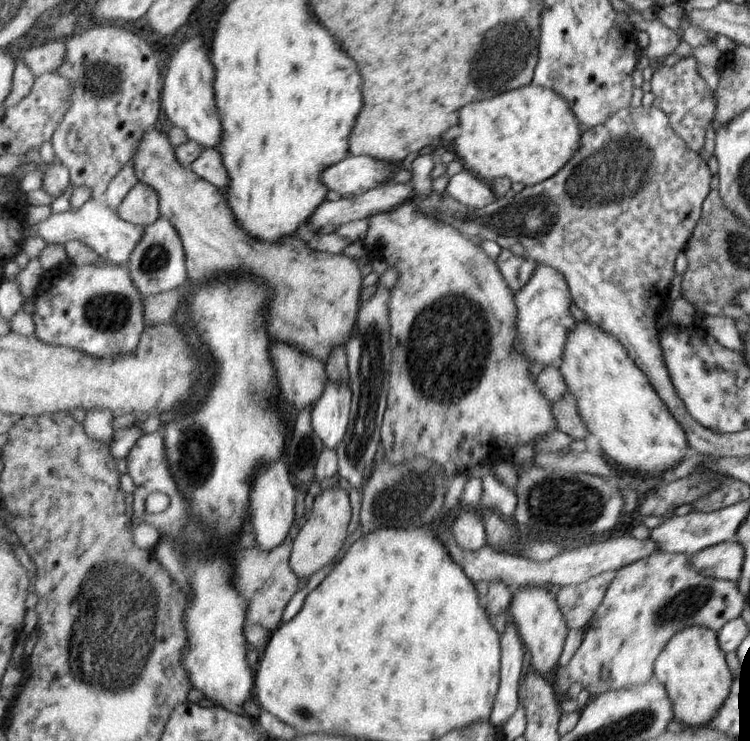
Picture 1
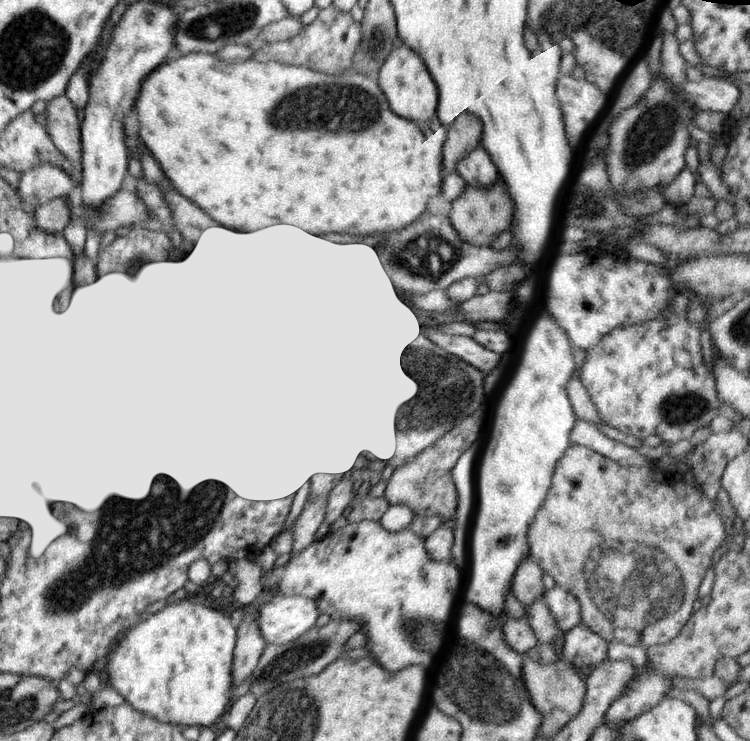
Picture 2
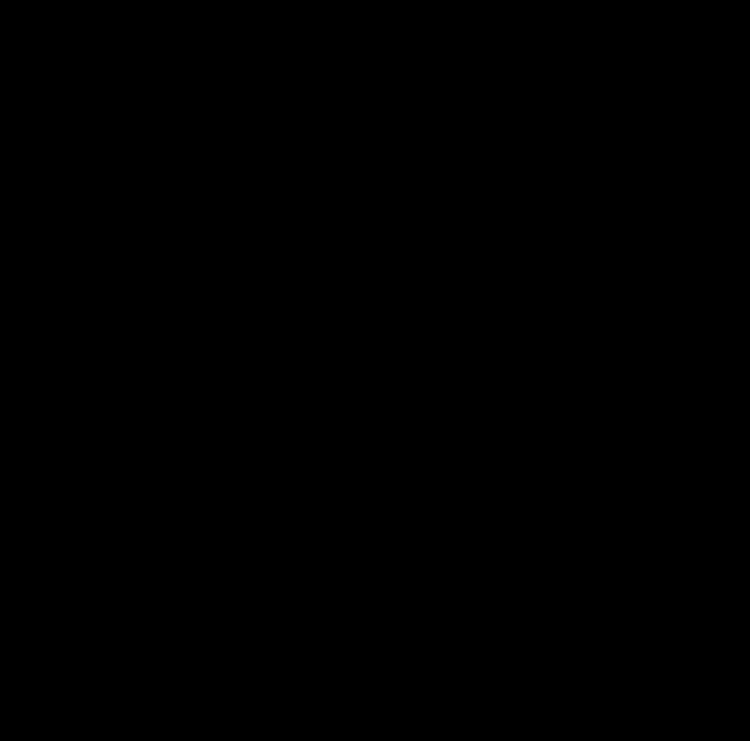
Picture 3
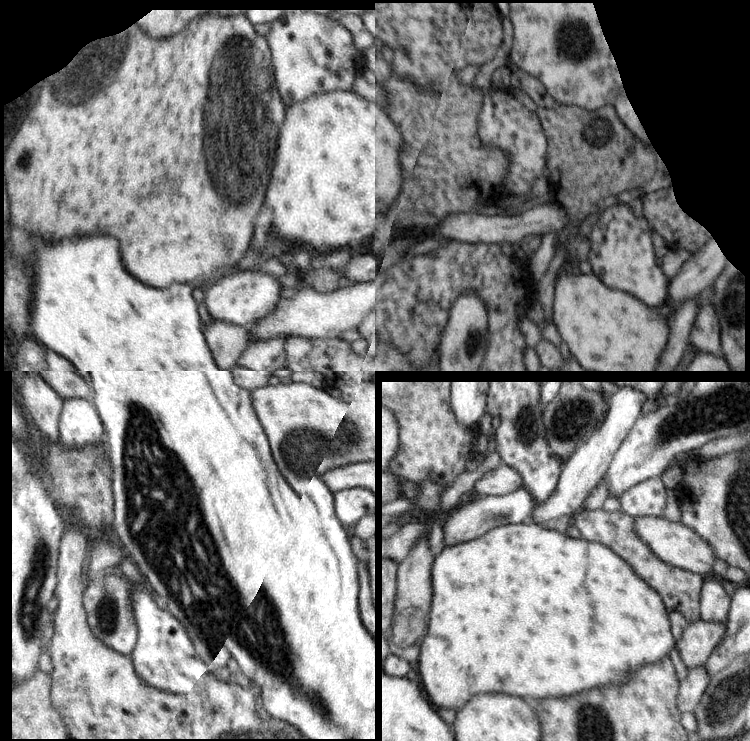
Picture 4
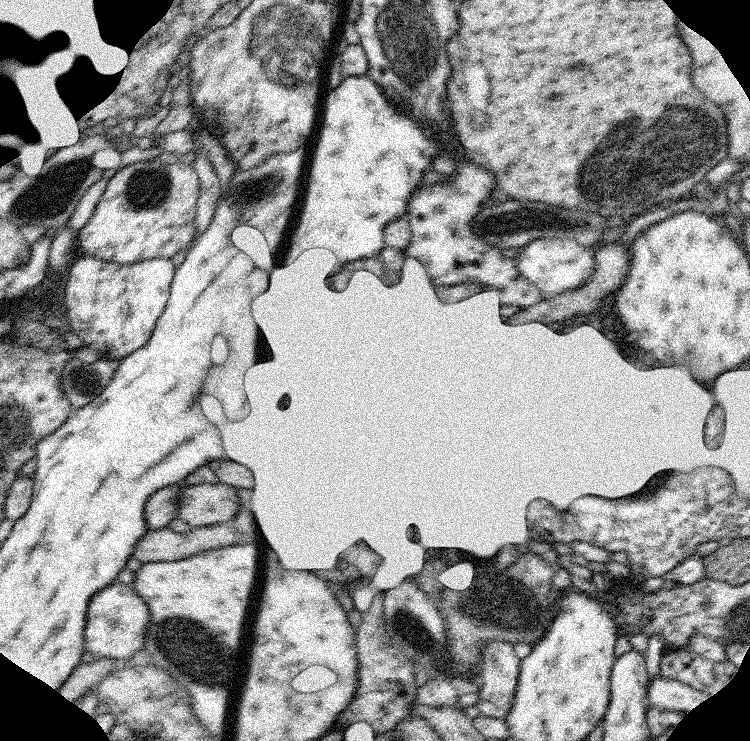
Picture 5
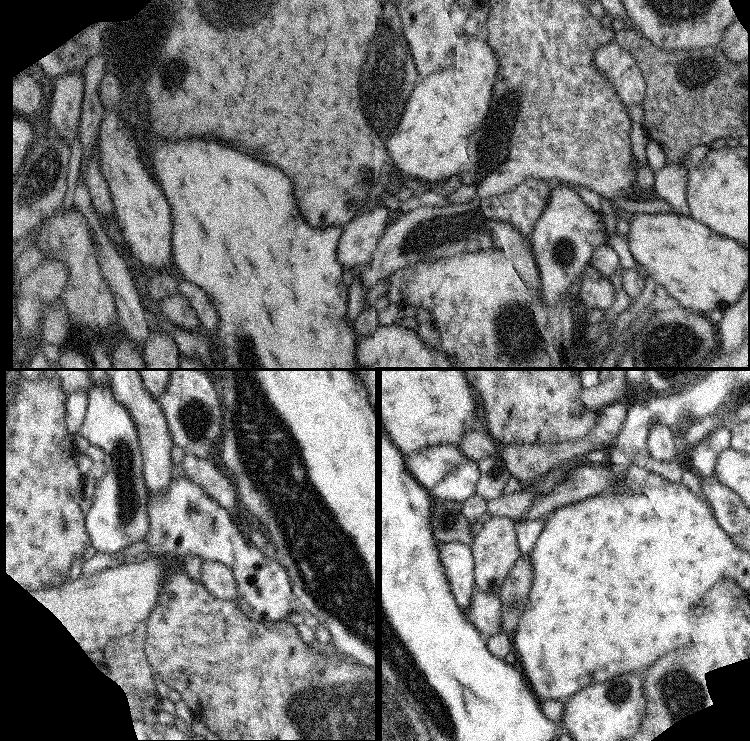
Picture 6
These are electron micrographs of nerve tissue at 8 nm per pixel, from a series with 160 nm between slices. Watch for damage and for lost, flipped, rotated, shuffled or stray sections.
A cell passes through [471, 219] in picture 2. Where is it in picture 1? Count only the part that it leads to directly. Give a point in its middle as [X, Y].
[323, 536]

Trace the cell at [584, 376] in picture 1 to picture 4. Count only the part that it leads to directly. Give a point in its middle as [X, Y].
[608, 331]

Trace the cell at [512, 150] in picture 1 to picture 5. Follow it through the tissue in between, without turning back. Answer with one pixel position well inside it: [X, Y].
[696, 294]

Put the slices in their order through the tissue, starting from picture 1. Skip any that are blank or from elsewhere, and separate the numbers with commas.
1, 6, 4, 5, 2

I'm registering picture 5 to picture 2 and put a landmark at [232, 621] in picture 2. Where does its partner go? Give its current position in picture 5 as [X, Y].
[629, 306]

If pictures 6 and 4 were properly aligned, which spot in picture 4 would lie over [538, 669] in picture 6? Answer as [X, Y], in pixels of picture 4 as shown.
[432, 690]

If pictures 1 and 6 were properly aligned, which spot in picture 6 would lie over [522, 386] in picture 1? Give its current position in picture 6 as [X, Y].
[583, 282]

